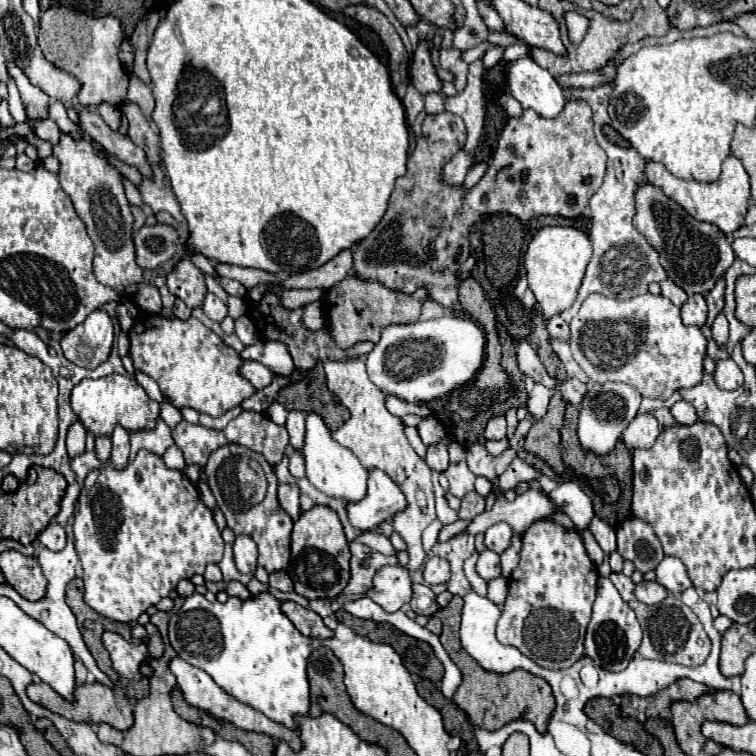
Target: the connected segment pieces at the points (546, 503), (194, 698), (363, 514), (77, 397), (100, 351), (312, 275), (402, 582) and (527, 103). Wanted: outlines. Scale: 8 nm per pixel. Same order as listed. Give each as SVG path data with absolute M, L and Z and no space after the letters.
M526 490L516 496L514 502L508 502L504 494L496 492L496 502L490 512L478 514L472 524L466 528L470 534L484 532L496 522L508 522L516 534L522 534L532 522L548 518L552 514L558 514L562 510L554 510L550 506L550 496L544 490Z
M178 656L170 662L170 670L172 670L172 674L176 676L178 688L182 690L182 696L186 698L186 702L188 702L190 706L200 708L200 710L212 714L214 718L226 720L226 722L230 722L230 724L242 728L242 730L262 732L262 734L272 736L274 740L284 740L284 742L288 742L288 746L290 746L294 752L298 752L298 750L302 748L302 742L300 742L300 738L298 738L298 734L296 734L294 730L290 730L290 728L286 728L286 726L282 726L282 724L278 724L278 722L266 718L262 712L258 712L258 710L254 710L254 708L250 708L250 706L246 706L246 704L234 700L234 698L228 696L228 694L226 694L226 692L224 692L224 690L222 690L206 672L204 672L204 670L190 666L188 662L184 662L184 660L178 658Z
M372 470L368 476L368 494L360 502L348 504L350 524L358 530L372 530L374 526L394 518L406 508L406 496L400 486L382 470Z
M110 374L98 380L82 380L74 386L72 398L70 398L72 410L76 412L78 420L84 424L88 432L94 436L110 436L114 426L122 426L128 432L138 430L154 430L156 420L160 416L160 404L150 400L144 388L124 374Z
M94 310L80 326L66 332L60 340L64 356L82 368L96 368L108 360L112 342L114 342L114 326L110 316L104 310Z
M342 250L336 254L330 262L326 262L320 268L306 270L302 274L294 274L284 280L286 288L324 288L328 290L330 286L342 282L354 268L354 258L352 250Z
M384 566L372 578L368 596L386 612L400 610L412 598L412 580L402 566Z
M530 56L508 62L506 84L522 108L532 108L544 118L554 118L564 108L564 90Z

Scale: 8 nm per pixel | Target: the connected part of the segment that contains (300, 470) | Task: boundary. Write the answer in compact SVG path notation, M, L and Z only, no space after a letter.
M298 452L290 458L290 474L294 478L304 478L304 458Z

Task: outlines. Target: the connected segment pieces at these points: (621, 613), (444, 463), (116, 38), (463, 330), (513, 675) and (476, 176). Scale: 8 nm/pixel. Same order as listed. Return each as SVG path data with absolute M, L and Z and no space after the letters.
M600 578L598 596L596 596L596 602L592 608L592 620L590 620L588 632L586 632L584 654L588 658L592 658L592 662L596 666L610 670L610 672L620 672L630 664L640 642L642 642L642 628L640 628L640 622L638 622L634 610L620 598L620 594L614 588L614 584L610 582L610 578Z
M448 442L428 446L426 464L436 472L444 472L450 466L450 462L448 462Z
M66 6L48 8L40 16L38 44L42 48L42 54L48 62L58 66L58 70L78 78L80 90L76 98L84 106L94 108L94 106L100 106L102 102L108 102L112 106L124 104L130 78L122 62L118 60L120 40L122 40L122 26L120 26L120 20L114 16L90 18Z
M452 314L438 320L386 326L380 342L366 356L368 376L382 392L406 402L442 398L474 378L484 360L484 342L482 330L472 320Z
M454 596L446 608L440 608L434 614L436 618L442 620L440 642L448 650L450 660L462 670L462 684L458 686L458 690L454 692L454 698L452 698L456 702L456 706L466 712L472 726L478 726L484 730L498 730L512 720L524 718L524 720L530 720L540 734L544 734L546 726L548 726L548 718L552 716L554 706L556 706L548 682L538 676L532 676L526 670L514 670L510 674L492 674L492 672L486 672L484 668L480 668L460 646L460 638L458 638L460 610L462 610L462 598Z
M476 164L476 166L472 166L472 168L468 170L468 174L466 174L466 180L462 182L462 188L464 188L464 190L470 190L470 188L482 178L484 170L486 170L486 164Z

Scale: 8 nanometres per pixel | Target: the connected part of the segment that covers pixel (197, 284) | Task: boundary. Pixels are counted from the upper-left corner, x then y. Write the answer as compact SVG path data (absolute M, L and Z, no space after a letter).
M182 258L174 270L168 274L168 290L186 302L190 308L198 308L204 302L206 296L206 282L204 274L192 264L190 258Z

